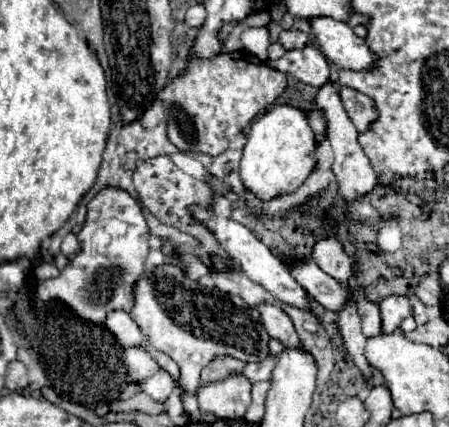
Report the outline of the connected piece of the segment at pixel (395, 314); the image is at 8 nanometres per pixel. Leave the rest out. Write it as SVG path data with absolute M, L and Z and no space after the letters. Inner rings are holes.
M388 296L380 302L382 312L382 332L392 334L400 322L408 316L412 316L412 304L408 296Z

